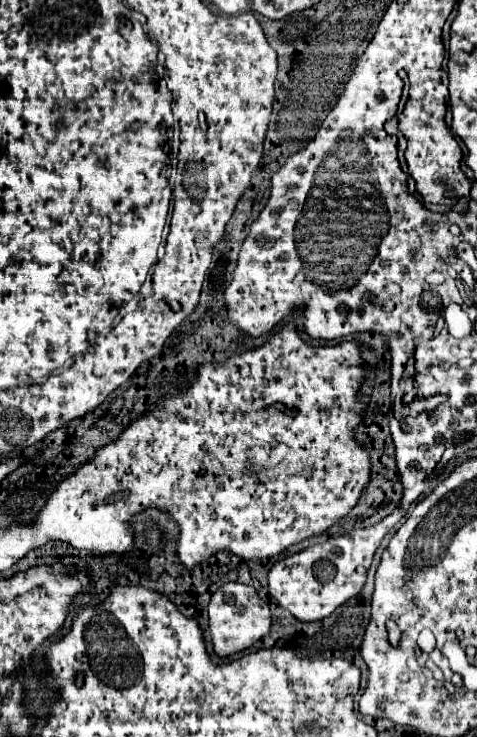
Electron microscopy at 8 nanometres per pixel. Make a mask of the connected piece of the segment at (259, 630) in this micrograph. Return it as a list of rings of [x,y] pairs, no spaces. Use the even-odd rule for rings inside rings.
[[[227,583],[217,593],[213,593],[209,603],[209,629],[215,653],[219,657],[229,657],[235,651],[245,651],[255,641],[265,637],[271,629],[269,605],[257,595],[257,591],[243,583]]]

